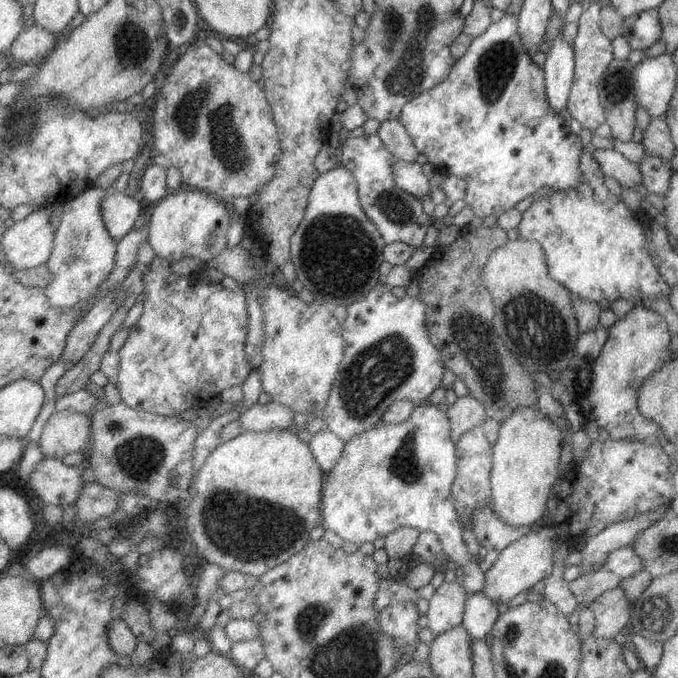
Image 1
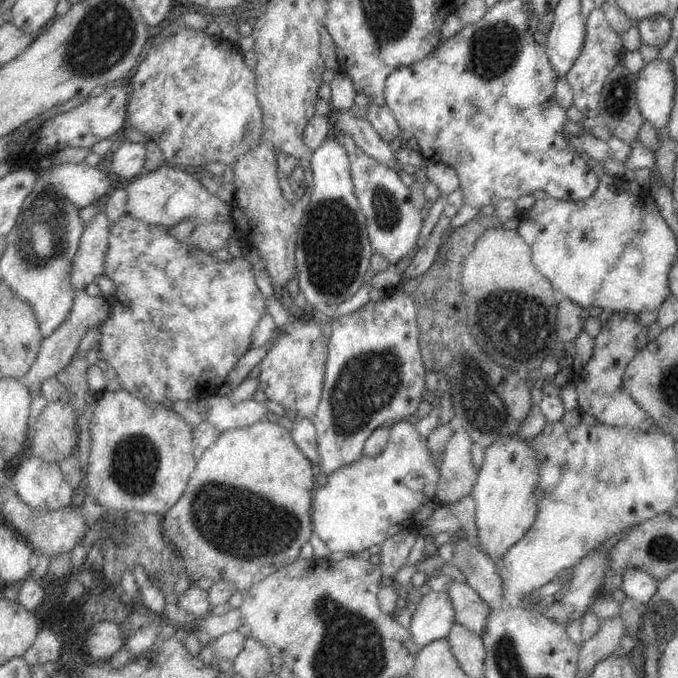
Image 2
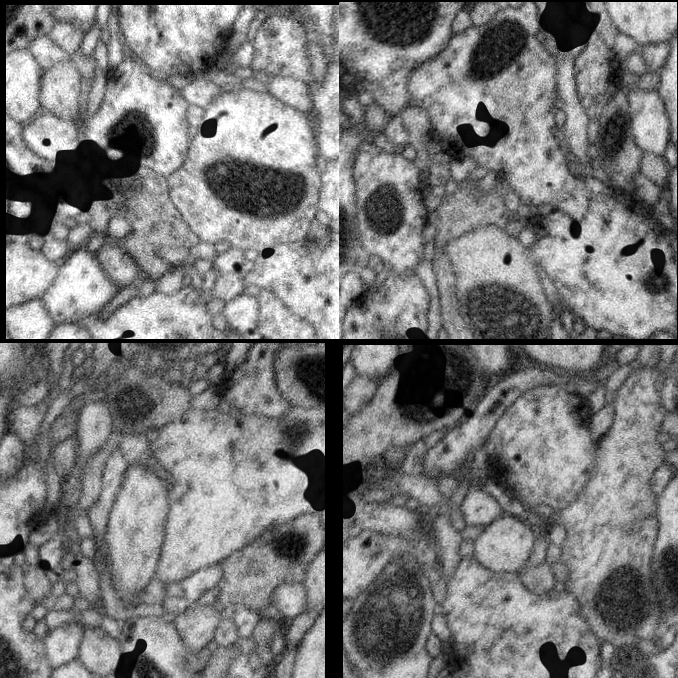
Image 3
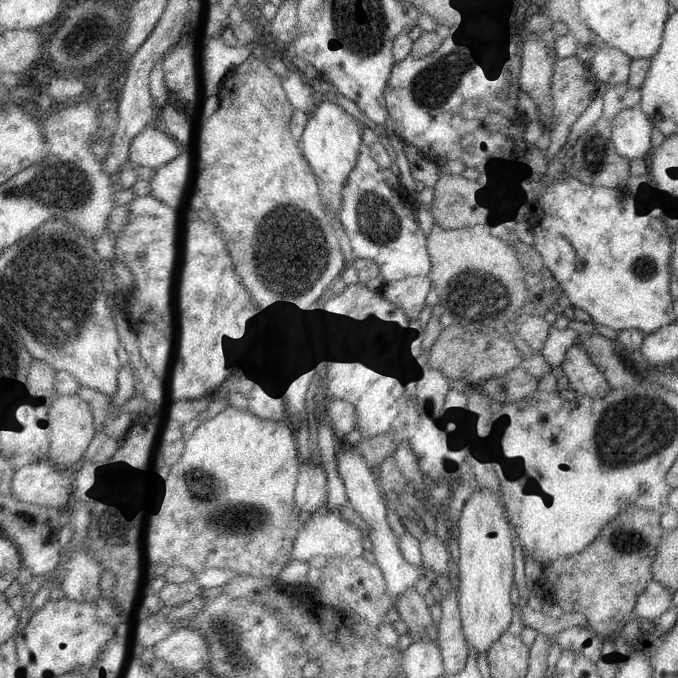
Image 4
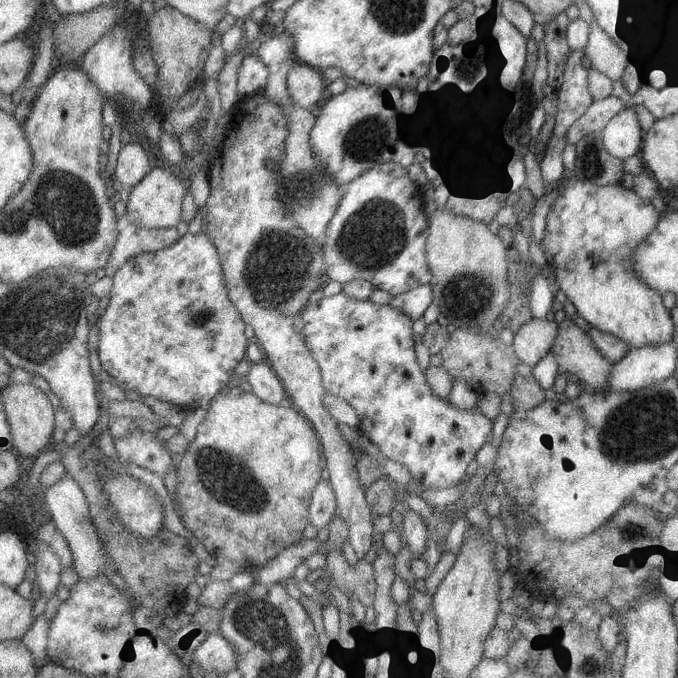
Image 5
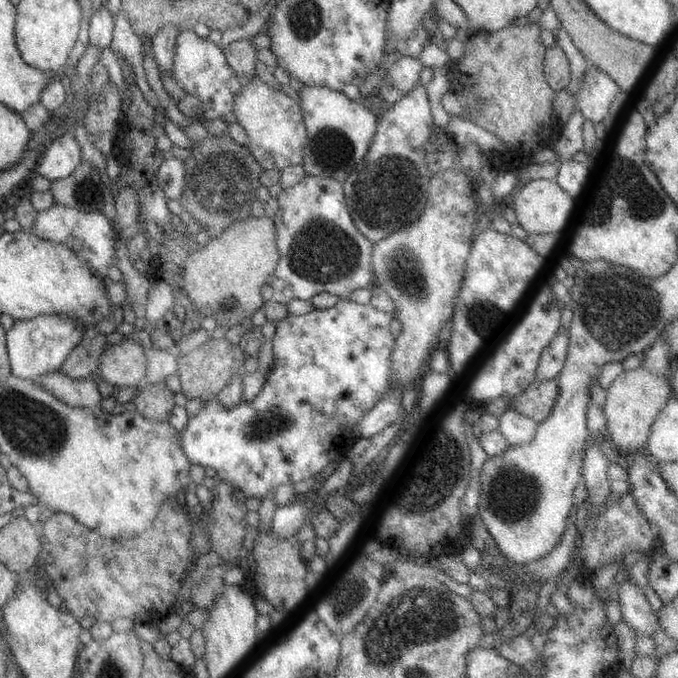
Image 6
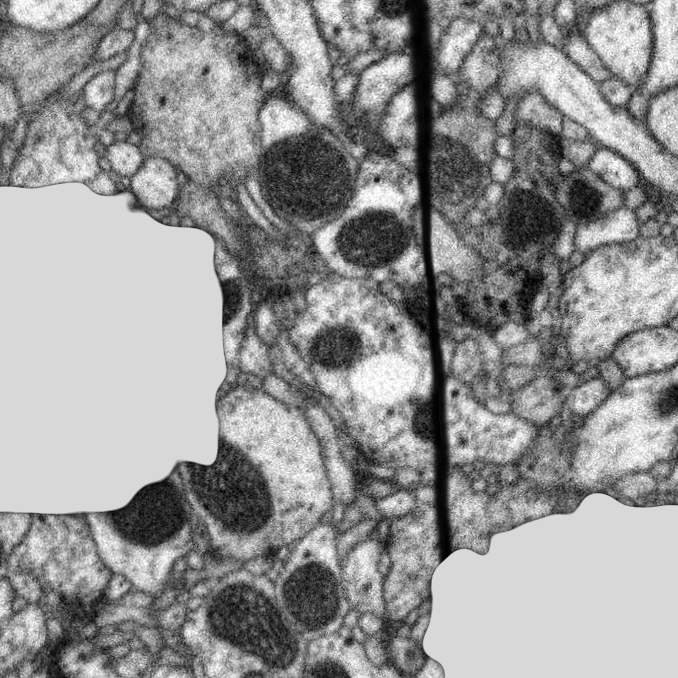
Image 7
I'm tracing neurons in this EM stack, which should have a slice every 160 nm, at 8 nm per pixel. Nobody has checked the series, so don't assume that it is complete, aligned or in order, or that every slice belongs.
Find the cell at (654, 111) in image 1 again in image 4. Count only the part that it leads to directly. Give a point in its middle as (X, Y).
(631, 129)

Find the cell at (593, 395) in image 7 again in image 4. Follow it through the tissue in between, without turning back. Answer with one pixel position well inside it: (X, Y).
(673, 342)

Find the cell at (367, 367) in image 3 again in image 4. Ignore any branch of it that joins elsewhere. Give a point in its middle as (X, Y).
(31, 2)

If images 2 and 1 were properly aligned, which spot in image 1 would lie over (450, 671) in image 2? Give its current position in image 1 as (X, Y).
(454, 666)

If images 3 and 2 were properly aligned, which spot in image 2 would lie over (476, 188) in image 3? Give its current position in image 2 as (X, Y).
(468, 193)

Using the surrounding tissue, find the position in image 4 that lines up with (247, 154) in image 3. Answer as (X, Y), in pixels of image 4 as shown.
(227, 485)

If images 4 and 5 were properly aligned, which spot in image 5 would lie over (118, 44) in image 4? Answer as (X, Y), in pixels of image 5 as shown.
(106, 49)

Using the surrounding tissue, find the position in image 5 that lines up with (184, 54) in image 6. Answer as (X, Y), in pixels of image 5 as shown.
(506, 44)

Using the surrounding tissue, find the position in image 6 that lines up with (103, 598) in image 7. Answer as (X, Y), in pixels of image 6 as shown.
(565, 589)

